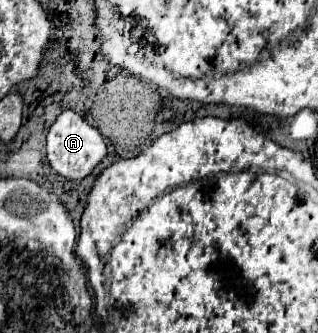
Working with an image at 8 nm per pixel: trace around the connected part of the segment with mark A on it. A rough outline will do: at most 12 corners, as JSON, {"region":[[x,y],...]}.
{"region":[[63,109],[47,133],[47,159],[83,179],[105,157],[101,133]]}

